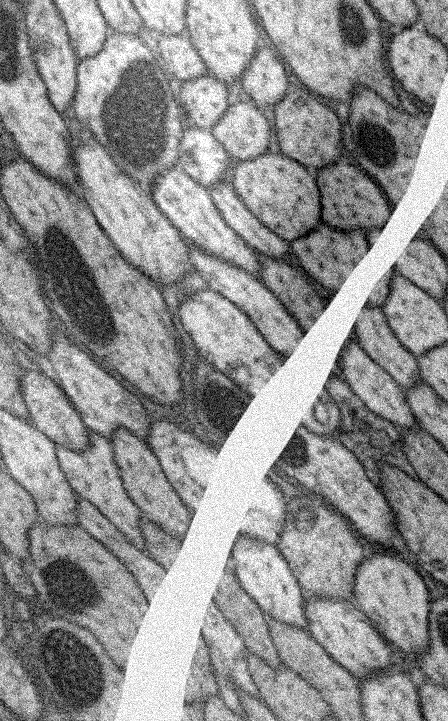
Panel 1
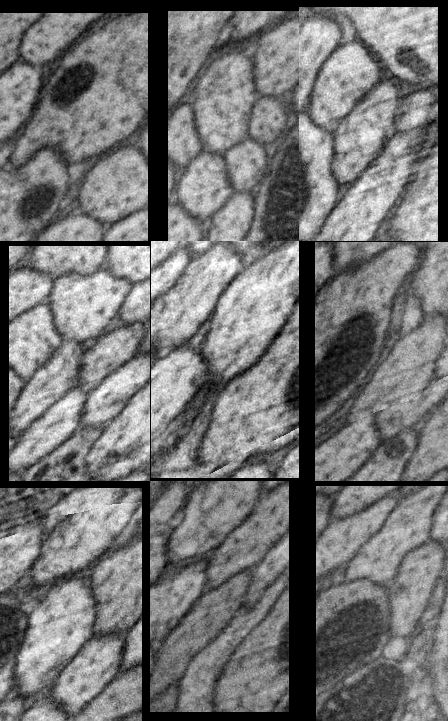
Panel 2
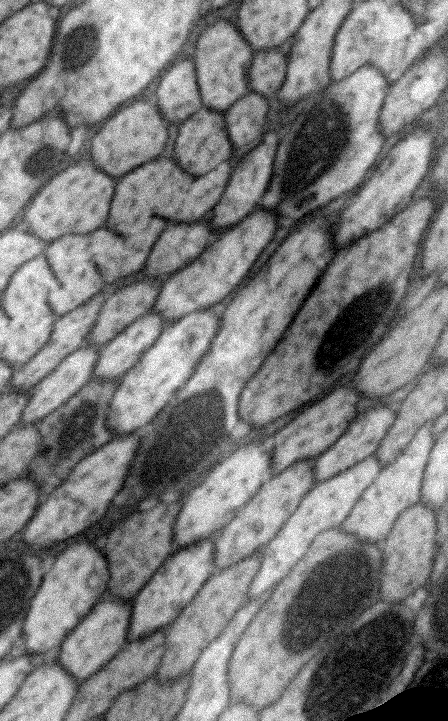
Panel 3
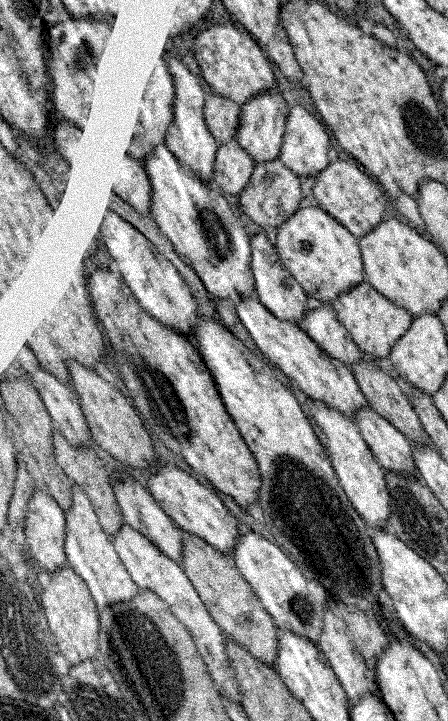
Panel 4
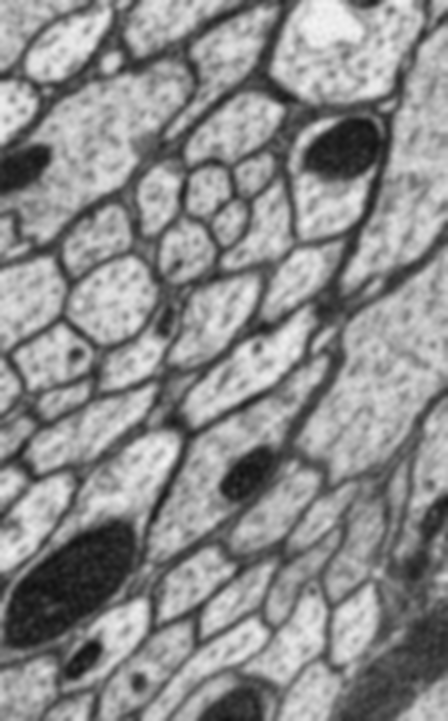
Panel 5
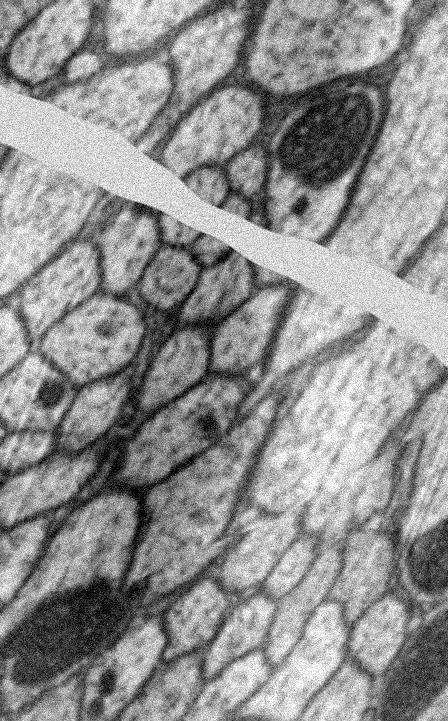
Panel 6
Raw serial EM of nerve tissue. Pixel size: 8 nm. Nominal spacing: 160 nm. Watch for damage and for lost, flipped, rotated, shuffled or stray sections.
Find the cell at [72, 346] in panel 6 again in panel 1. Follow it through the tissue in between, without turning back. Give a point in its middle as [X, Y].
[285, 195]

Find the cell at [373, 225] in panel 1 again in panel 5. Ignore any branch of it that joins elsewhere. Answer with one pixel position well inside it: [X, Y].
[15, 303]

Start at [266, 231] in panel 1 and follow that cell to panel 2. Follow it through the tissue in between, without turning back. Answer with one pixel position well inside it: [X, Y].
[144, 299]

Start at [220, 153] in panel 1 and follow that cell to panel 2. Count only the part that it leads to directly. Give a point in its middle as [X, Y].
[229, 227]

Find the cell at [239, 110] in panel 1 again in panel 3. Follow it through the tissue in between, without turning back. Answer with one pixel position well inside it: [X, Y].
[201, 146]

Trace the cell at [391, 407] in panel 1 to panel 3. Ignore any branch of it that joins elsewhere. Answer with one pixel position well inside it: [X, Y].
[73, 373]

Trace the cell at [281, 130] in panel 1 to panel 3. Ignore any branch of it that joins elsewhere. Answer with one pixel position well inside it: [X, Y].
[136, 134]

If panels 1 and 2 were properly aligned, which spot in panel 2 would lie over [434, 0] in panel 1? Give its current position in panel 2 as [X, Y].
[6, 27]

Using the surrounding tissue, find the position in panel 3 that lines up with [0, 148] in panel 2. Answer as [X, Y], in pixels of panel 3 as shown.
[22, 78]

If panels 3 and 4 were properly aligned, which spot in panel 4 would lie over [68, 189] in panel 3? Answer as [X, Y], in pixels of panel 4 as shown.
[396, 227]

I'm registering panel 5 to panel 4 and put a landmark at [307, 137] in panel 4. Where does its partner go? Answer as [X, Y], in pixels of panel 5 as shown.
[166, 164]

